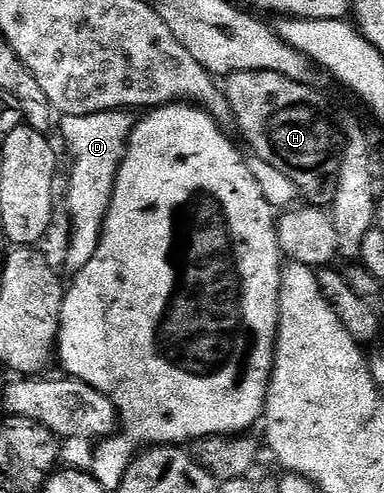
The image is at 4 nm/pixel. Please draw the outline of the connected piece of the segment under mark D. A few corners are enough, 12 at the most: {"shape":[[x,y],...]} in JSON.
{"shape":[[63,117],[68,274],[97,255],[136,118]]}

